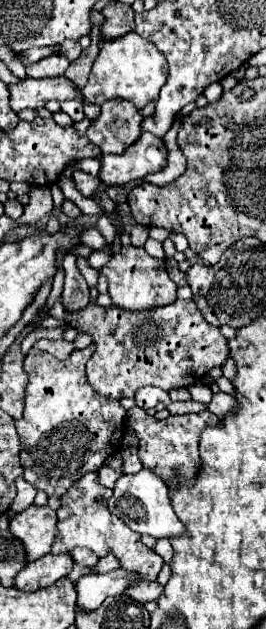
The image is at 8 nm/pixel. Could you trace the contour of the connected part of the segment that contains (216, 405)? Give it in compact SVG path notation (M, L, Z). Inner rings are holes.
M219 392L213 395L213 399L208 404L208 410L217 415L219 418L224 418L228 413L233 411L237 401L230 394Z

